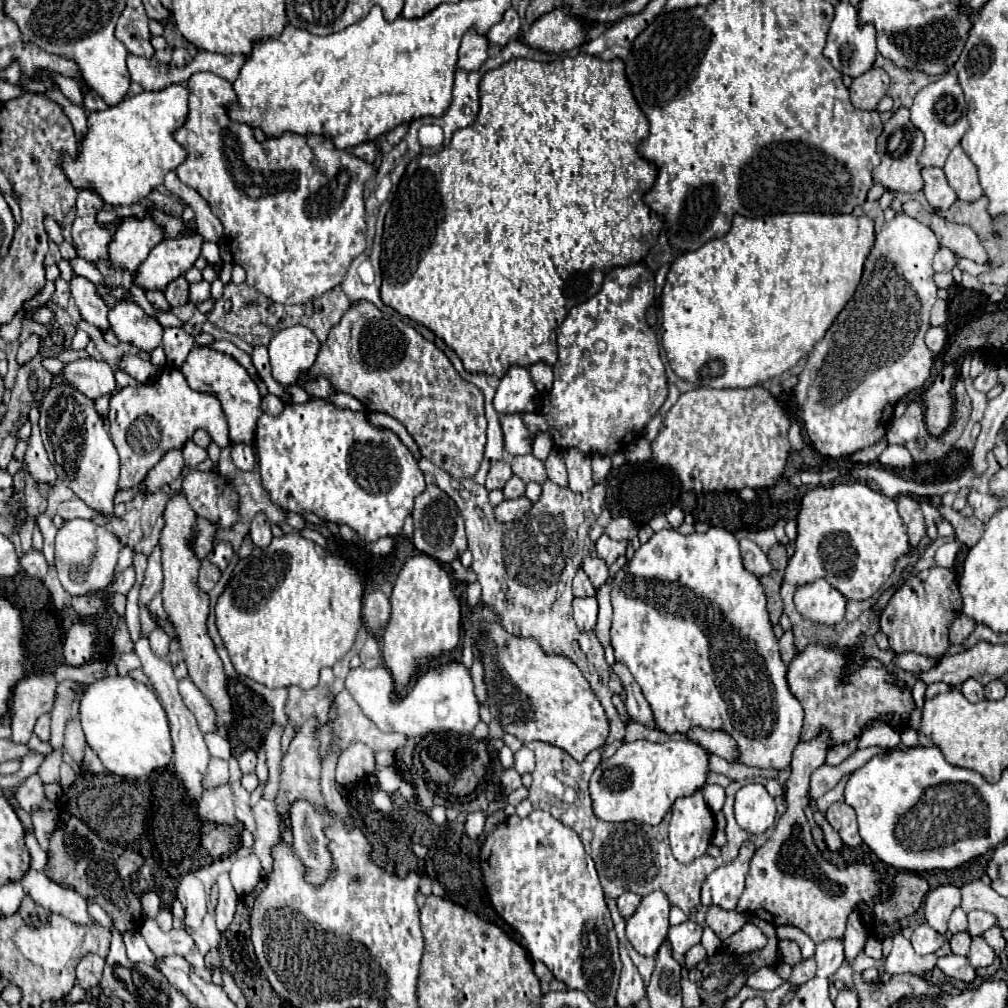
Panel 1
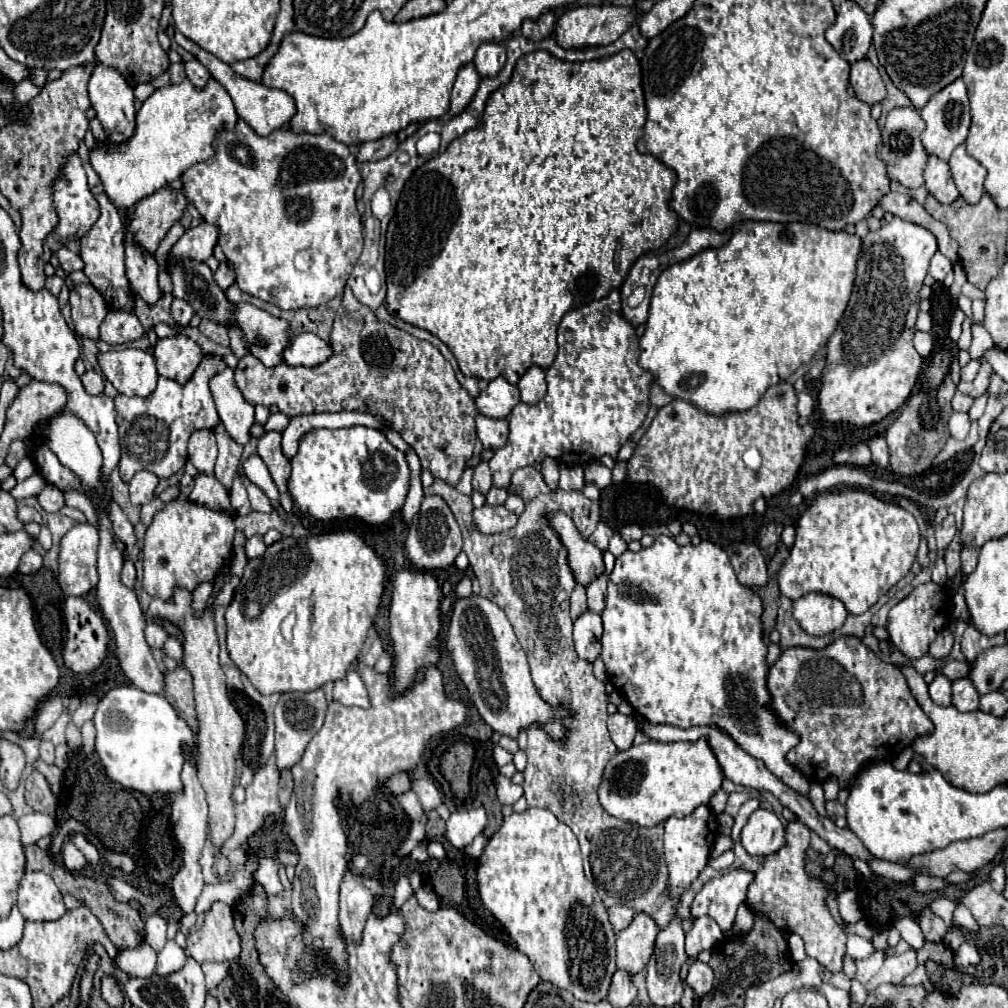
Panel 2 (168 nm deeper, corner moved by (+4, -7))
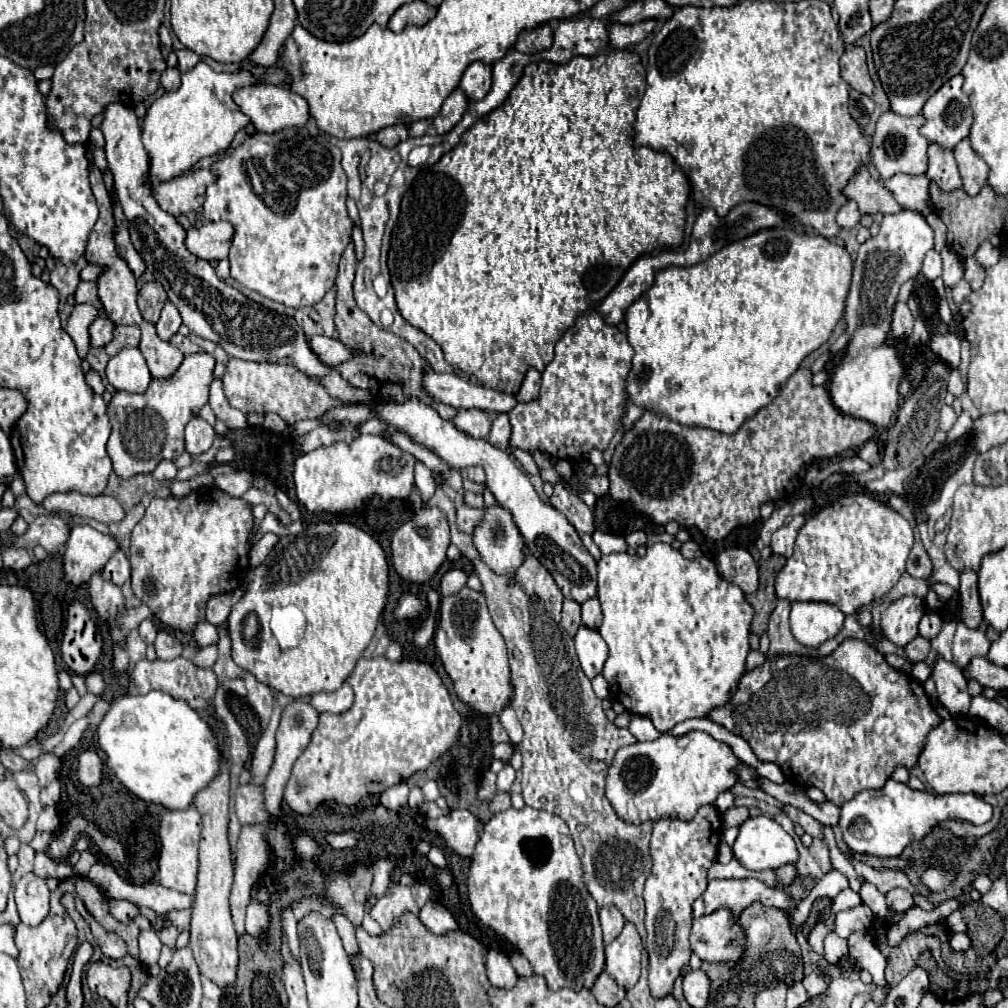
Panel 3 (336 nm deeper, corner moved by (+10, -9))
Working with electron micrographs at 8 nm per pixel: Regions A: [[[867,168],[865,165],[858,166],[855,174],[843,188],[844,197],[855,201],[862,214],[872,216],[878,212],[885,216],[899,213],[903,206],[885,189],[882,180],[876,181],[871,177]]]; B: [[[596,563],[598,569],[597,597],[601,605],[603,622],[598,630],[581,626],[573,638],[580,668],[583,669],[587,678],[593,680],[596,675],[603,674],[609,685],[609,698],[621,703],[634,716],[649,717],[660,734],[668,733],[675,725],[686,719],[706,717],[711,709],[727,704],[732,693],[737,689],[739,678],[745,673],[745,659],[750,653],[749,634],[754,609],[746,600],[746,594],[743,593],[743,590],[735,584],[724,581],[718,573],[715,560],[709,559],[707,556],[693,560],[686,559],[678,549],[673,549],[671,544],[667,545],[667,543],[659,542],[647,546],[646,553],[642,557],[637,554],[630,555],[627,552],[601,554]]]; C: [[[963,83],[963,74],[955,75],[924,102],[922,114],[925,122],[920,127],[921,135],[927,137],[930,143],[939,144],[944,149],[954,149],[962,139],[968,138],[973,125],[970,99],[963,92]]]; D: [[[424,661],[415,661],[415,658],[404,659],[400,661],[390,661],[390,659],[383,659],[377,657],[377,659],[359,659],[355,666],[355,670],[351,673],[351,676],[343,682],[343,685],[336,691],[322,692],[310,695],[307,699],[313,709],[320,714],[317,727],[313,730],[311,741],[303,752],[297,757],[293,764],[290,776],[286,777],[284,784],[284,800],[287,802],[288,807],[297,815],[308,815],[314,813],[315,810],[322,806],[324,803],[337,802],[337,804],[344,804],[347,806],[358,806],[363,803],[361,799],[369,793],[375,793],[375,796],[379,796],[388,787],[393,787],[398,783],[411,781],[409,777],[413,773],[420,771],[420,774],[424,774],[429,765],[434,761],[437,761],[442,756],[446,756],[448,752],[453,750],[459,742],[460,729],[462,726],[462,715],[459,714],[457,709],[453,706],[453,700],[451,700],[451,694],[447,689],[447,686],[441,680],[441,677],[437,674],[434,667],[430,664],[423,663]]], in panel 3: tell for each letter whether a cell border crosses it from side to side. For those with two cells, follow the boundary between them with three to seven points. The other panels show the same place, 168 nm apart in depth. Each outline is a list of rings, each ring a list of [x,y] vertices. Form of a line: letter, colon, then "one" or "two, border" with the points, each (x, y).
A: one
B: two, border (598, 630), (608, 648), (602, 673)
C: one
D: two, border (345, 682), (352, 689), (354, 697), (349, 708), (342, 712), (323, 712), (320, 714)

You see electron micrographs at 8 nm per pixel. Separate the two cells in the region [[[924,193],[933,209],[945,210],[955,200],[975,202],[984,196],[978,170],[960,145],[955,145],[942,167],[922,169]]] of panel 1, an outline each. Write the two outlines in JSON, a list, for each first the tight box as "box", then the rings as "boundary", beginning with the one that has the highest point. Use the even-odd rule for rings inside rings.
[{"box":[942,145,984,202],"boundary":[[[955,145],[942,166],[949,185],[955,189],[958,200],[975,202],[984,196],[978,170],[960,145]]]},{"box":[922,167,958,210],"boundary":[[[925,167],[922,169],[922,177],[922,192],[933,209],[945,210],[958,199],[955,189],[949,185],[943,167]]]}]

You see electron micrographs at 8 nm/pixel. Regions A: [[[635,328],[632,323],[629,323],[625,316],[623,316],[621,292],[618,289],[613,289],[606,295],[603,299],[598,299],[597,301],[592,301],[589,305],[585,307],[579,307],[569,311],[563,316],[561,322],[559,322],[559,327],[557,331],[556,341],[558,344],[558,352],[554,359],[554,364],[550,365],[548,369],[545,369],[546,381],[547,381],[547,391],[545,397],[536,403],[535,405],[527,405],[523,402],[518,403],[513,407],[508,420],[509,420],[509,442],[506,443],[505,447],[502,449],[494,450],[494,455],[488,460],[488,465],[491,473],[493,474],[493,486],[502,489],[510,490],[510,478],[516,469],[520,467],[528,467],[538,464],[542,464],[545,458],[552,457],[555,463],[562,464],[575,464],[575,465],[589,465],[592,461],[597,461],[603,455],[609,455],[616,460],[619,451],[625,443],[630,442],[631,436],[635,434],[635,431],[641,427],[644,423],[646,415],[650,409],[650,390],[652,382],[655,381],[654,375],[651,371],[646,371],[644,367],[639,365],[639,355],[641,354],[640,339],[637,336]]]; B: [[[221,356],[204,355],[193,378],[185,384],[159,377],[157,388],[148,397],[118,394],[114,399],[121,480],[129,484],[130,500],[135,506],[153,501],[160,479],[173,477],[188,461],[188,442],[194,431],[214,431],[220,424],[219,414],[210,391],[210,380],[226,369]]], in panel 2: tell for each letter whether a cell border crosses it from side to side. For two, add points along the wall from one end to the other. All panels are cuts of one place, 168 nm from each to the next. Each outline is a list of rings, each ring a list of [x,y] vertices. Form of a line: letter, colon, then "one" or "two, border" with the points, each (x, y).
A: one
B: two, border (159, 480), (150, 470), (144, 469), (139, 470), (128, 481), (129, 483)

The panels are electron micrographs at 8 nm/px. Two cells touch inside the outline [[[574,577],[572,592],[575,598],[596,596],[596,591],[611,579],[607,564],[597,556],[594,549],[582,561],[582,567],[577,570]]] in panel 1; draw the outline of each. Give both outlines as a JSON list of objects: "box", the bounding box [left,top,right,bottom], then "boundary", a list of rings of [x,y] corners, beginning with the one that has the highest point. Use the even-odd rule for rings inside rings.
[{"box":[582,549,611,591],"boundary":[[[594,549],[582,561],[582,570],[586,572],[589,580],[591,580],[595,591],[601,589],[601,586],[604,586],[611,579],[607,564],[597,556]]]},{"box":[572,567,596,598],"boundary":[[[582,567],[577,570],[572,582],[572,592],[575,598],[585,598],[585,597],[593,597],[596,596],[596,591],[591,584],[591,580],[589,580],[585,571],[582,570]]]}]

